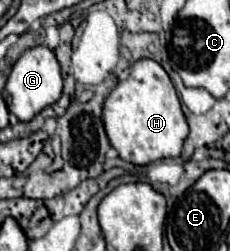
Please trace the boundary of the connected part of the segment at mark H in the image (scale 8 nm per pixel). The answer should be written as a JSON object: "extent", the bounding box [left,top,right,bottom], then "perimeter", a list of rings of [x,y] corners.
{"extent":[102,58,188,166],"perimeter":[[[150,58],[138,60],[130,76],[116,84],[104,102],[102,122],[120,158],[134,166],[144,166],[160,158],[178,158],[188,136],[188,124],[178,94],[164,68]]]}

